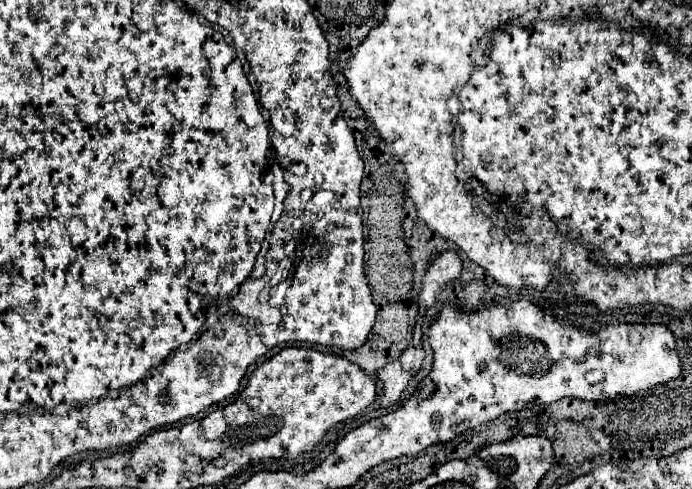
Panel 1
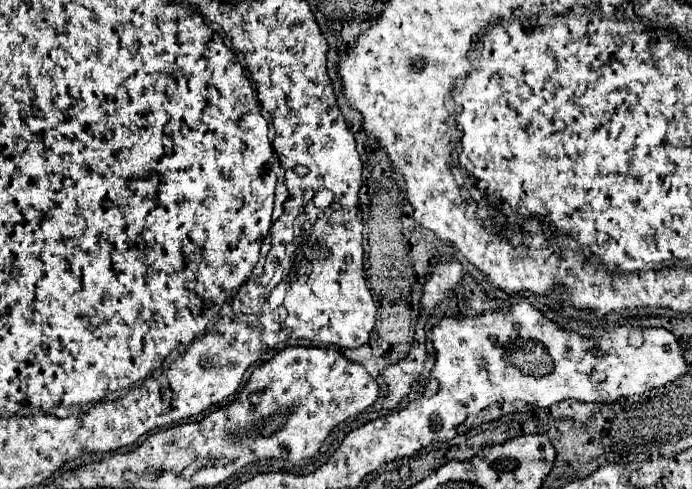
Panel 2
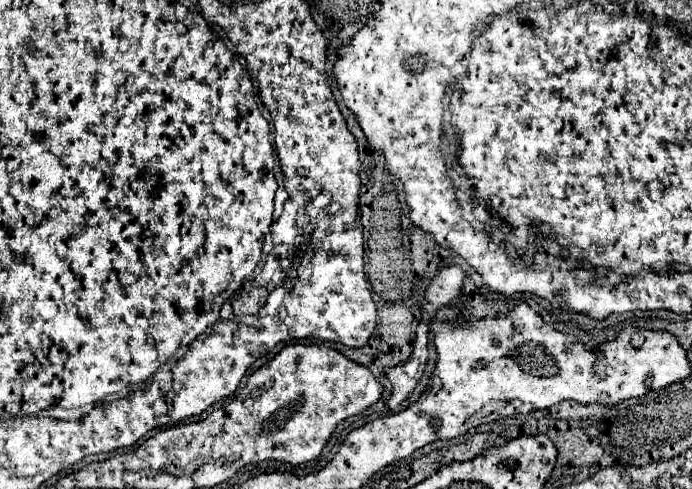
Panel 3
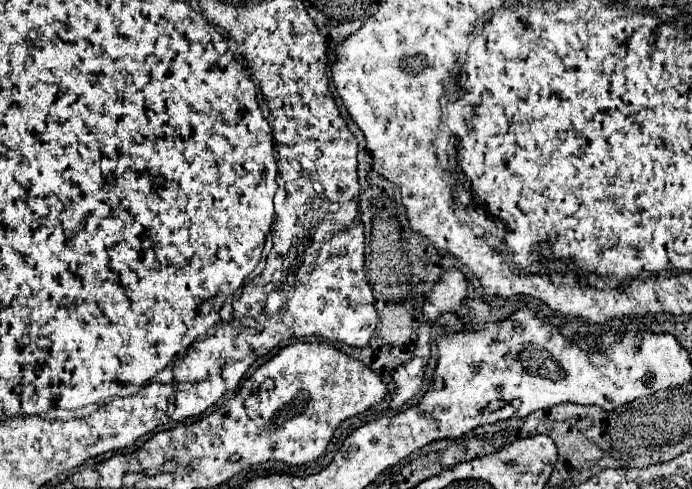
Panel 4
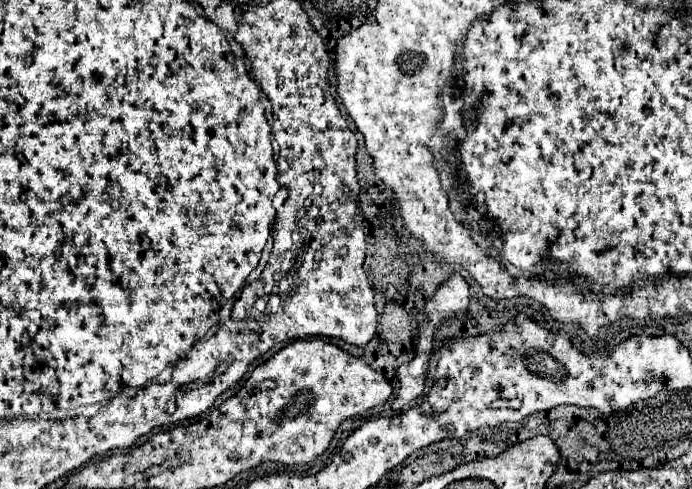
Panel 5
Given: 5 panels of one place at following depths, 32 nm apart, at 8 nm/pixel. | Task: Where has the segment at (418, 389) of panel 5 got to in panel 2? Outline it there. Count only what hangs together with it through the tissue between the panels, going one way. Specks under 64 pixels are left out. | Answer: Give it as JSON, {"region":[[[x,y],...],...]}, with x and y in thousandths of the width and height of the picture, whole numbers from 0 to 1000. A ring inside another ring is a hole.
{"region":[[[601,671],[598,699],[590,728],[575,744],[561,748],[552,761],[552,773],[561,781],[561,810],[555,818],[555,830],[561,838],[569,838],[581,822],[581,814],[590,810],[595,785],[601,781],[604,765],[611,757],[611,744],[618,728],[614,697],[614,677],[610,671]]]}

